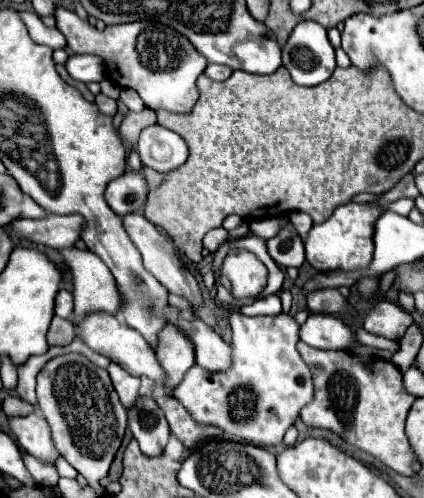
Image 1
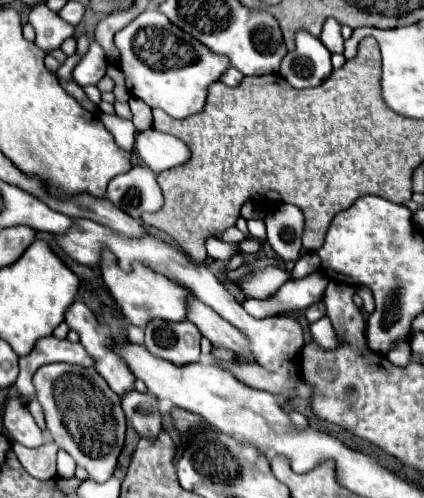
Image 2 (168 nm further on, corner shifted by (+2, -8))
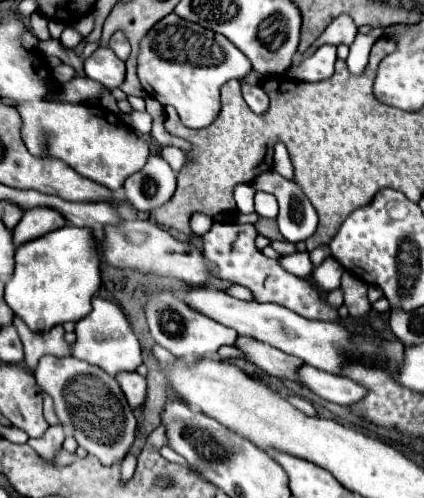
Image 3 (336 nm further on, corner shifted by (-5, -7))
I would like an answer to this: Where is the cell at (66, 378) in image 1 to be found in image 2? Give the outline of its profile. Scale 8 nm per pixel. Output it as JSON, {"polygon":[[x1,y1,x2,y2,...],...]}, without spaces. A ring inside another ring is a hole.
{"polygon":[[46,364,34,374,36,398,46,416,46,428,58,448,66,450,76,466,84,468,94,482,106,482,116,468,124,444,126,418,120,398,108,388,94,368,76,364]]}

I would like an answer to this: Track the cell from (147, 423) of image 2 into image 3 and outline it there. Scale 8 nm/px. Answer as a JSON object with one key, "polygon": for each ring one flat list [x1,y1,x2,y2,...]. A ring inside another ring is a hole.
{"polygon":[[119,371,115,375,115,379,121,385,121,389,123,389,123,393,133,409,141,407,145,403,145,395,147,395,145,377,141,377,137,371]]}

